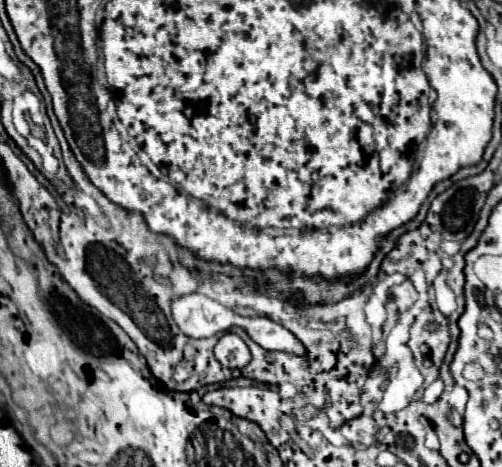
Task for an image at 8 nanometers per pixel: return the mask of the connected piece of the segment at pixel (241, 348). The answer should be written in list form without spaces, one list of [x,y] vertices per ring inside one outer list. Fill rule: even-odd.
[[[225,333],[215,345],[217,361],[227,369],[243,369],[251,361],[251,353],[239,335]]]

